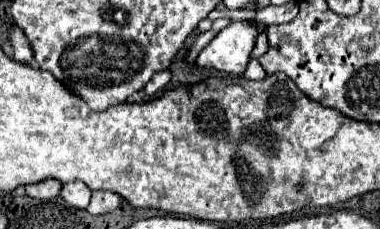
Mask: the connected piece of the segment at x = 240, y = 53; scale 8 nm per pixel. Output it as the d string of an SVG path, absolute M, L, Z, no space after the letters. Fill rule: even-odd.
M233 20L223 28L197 58L197 68L209 68L227 76L243 76L255 46L257 24Z

